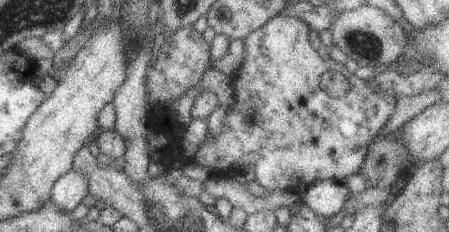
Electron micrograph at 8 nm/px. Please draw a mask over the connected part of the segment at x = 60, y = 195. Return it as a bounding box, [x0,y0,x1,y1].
[50,169,87,212]

